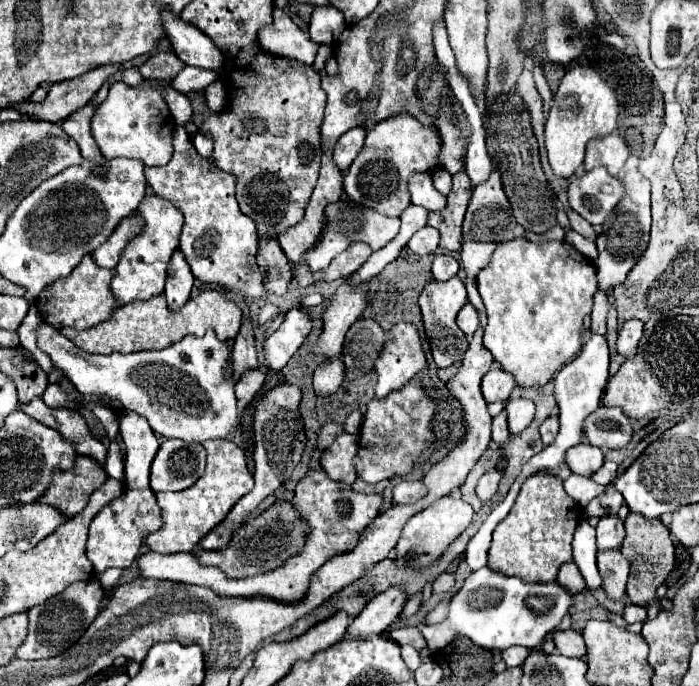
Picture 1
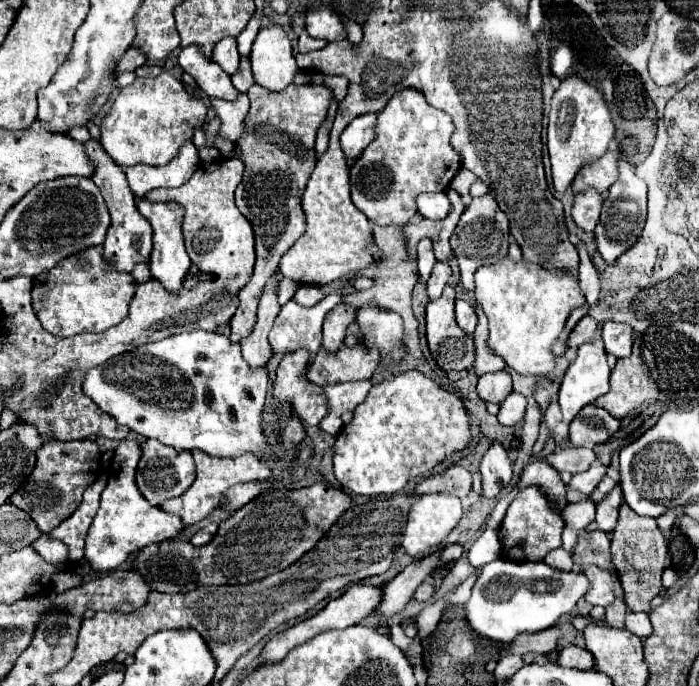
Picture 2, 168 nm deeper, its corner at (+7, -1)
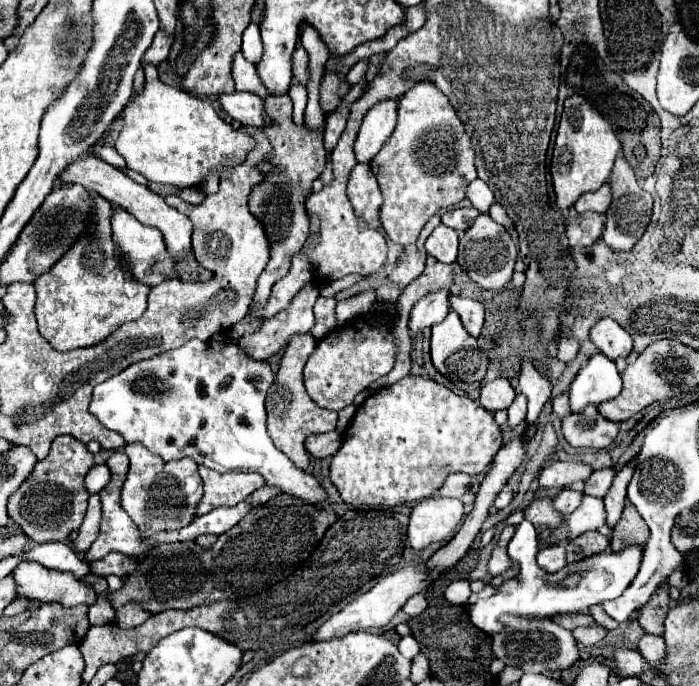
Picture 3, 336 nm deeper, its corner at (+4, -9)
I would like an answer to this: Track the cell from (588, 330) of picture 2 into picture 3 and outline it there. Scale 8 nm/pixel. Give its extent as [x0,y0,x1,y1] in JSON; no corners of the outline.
[557,337,581,363]

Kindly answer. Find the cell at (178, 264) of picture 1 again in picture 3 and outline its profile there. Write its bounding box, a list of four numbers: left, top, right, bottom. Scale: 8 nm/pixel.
[59,155,191,263]

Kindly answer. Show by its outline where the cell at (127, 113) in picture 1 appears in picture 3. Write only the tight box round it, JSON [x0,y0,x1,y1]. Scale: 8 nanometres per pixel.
[115,65,255,187]

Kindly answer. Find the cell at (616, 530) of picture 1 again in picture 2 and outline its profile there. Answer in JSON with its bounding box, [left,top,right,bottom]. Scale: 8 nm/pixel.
[596,485,622,531]

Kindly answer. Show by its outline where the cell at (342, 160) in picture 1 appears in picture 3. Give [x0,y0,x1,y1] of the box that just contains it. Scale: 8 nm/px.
[353,101,397,163]

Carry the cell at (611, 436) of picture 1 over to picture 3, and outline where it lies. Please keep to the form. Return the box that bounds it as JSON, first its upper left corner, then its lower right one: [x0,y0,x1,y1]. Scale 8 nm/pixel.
[563,405,617,449]

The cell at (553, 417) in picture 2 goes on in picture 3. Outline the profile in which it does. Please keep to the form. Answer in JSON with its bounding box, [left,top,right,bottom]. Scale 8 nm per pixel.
[553,393,571,419]

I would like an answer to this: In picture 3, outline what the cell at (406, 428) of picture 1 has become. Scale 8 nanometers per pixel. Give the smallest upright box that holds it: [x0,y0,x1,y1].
[329,375,501,507]

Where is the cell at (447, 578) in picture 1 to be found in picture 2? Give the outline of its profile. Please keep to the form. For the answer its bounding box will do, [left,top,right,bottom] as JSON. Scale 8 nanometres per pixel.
[414,583,436,603]

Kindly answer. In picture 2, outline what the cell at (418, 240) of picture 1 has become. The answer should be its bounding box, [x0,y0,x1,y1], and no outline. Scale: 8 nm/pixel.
[418,239,436,283]

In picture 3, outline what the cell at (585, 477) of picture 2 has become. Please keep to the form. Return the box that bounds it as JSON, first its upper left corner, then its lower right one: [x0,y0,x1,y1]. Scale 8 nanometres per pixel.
[555,489,583,517]

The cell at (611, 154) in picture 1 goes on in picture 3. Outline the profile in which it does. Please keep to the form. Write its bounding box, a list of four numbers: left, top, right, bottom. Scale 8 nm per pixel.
[573,183,611,213]

